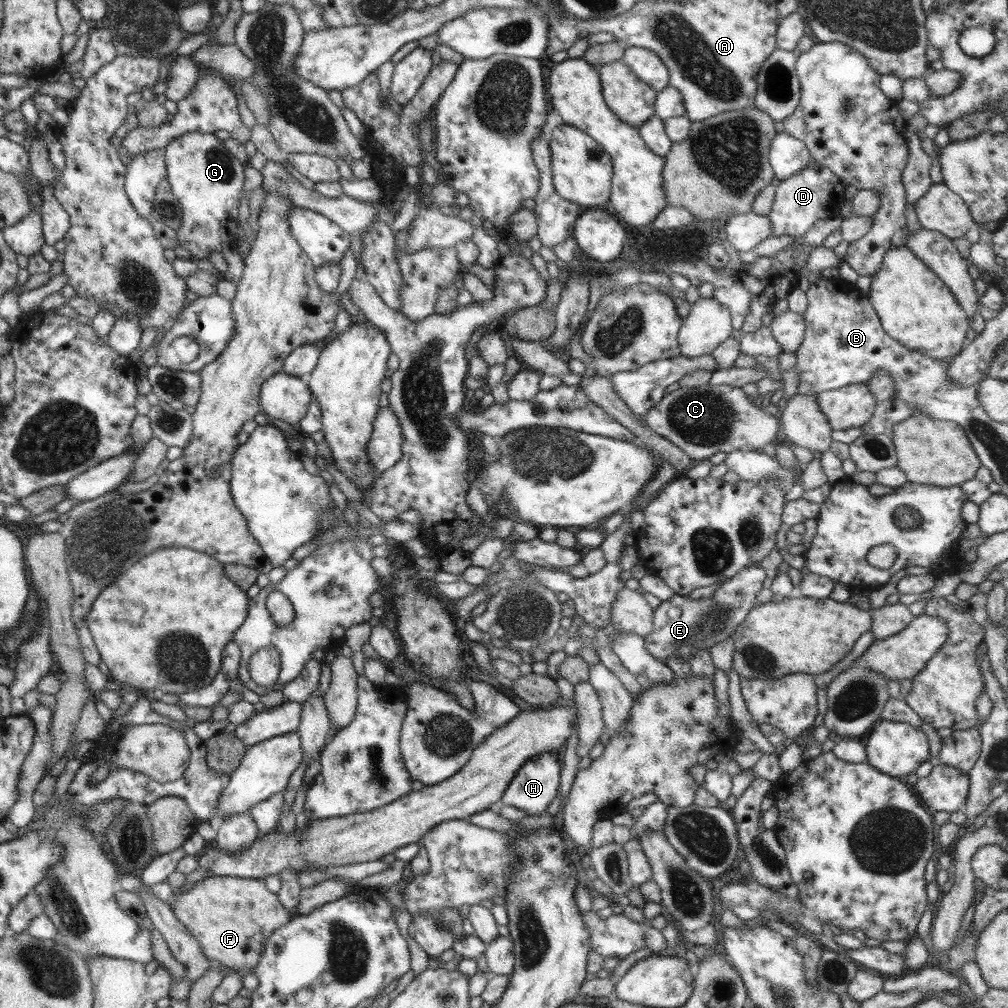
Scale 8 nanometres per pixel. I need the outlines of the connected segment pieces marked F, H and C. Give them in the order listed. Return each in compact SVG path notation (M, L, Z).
M215 874L209 875L196 882L188 891L182 891L179 894L179 891L176 890L175 893L175 901L172 906L173 911L175 912L176 918L198 939L200 946L202 947L202 952L206 955L206 958L210 962L217 962L221 966L230 968L231 970L245 970L248 971L252 969L252 967L256 967L258 965L260 956L264 951L265 941L267 938L281 926L284 926L292 917L292 914L288 912L280 901L278 901L278 897L276 893L272 893L266 888L265 879L262 878L236 878L235 876L216 876Z
M544 752L532 756L516 771L500 804L516 806L528 815L548 814L546 808L550 802L560 797L558 784L562 767L561 757L557 754Z
M727 384L679 387L664 394L663 399L646 413L645 424L689 454L696 463L716 452L761 450L766 444L776 442L781 434L779 419L752 403L741 388Z

